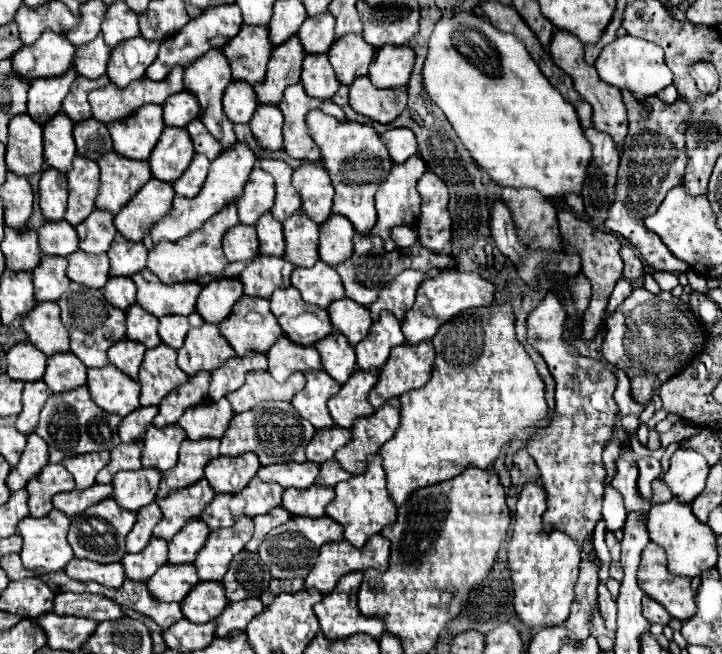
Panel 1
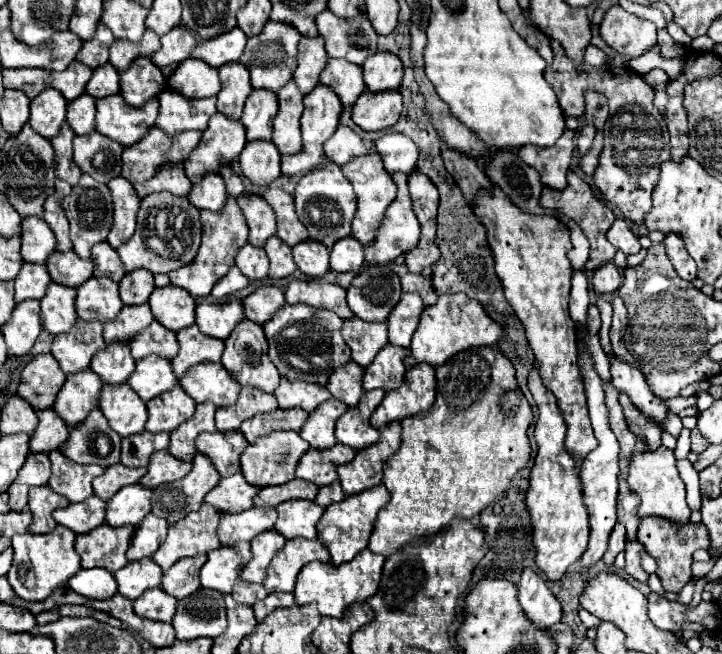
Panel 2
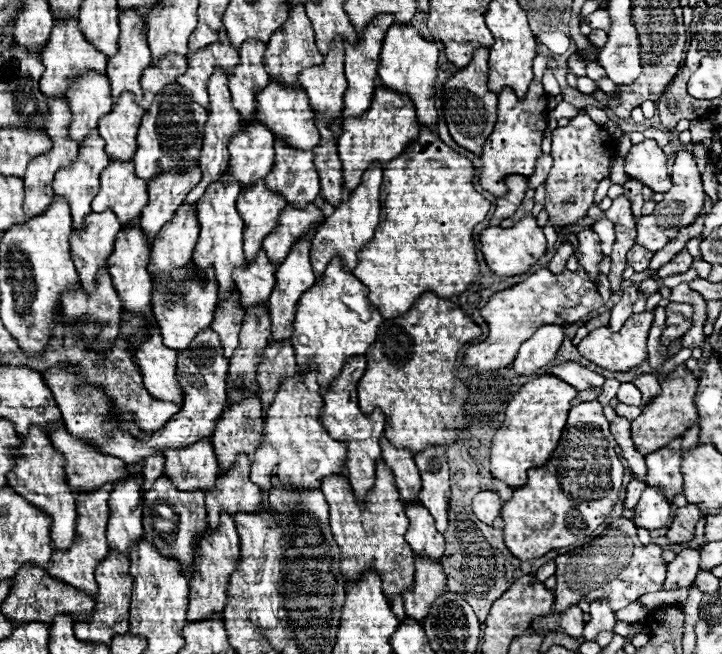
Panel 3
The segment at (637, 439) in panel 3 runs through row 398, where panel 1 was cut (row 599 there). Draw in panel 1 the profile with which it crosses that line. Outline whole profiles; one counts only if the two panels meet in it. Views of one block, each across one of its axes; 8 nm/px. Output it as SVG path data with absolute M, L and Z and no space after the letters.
M650 542L642 552L638 582L642 592L662 604L672 618L684 622L696 614L696 594L690 588L690 580L684 576L670 576L664 550L654 542Z

